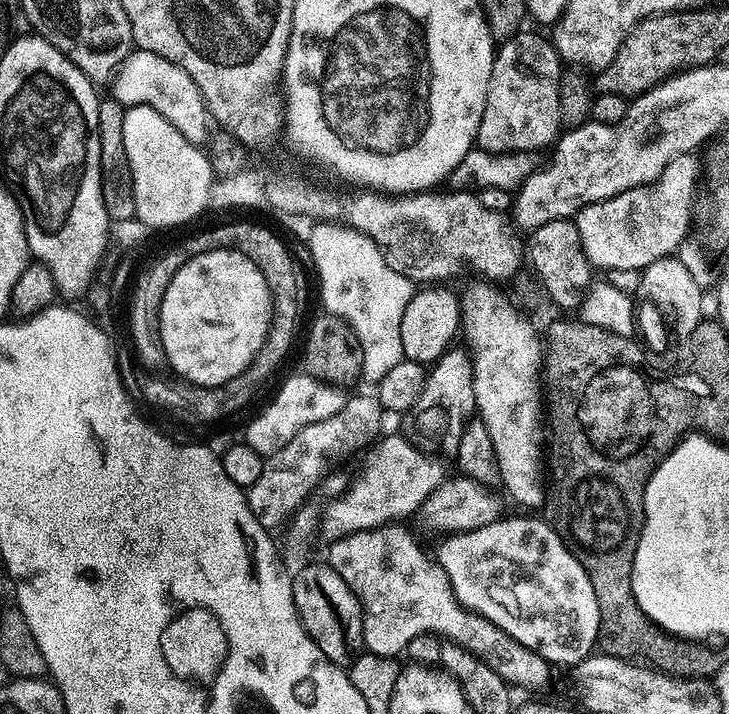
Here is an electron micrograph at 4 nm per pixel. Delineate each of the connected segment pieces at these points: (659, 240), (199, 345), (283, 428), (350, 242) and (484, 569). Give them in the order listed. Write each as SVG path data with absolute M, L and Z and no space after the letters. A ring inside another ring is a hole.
M692 154L674 158L651 184L631 188L597 204L588 204L582 211L576 213L574 219L578 226L578 234L582 238L582 250L588 261L592 263L593 269L642 270L650 266L650 262L656 262L662 256L671 256L677 251L676 247L688 236L688 228L690 232L690 223L694 214L692 190L696 186L696 158Z
M214 249L198 254L185 262L174 274L170 286L166 286L165 297L160 307L160 337L162 356L177 377L202 387L216 387L230 382L230 378L241 374L262 350L266 334L270 330L271 296L262 278L262 270L246 258L246 254L233 249Z
M297 374L288 376L284 380L284 385L276 392L276 397L253 418L248 424L242 436L243 443L250 445L259 456L265 458L274 455L298 430L302 430L310 422L322 422L322 418L330 418L333 414L338 414L342 410L346 399L346 392L343 387L335 384L324 384L316 380L313 376Z
M316 222L311 225L312 233L308 236L308 252L312 255L312 264L320 275L320 296L324 299L325 313L342 318L354 330L358 342L362 346L361 377L369 380L372 386L386 378L387 372L398 362L405 359L401 341L402 314L414 293L413 281L386 264L386 258L378 250L378 246L366 234L349 228L339 222Z
M520 514L524 516L512 516L501 518L490 522L484 528L475 528L469 532L457 532L449 535L440 544L440 549L434 552L434 559L440 563L442 570L446 570L446 578L450 582L450 586L454 590L454 594L458 598L458 602L467 608L470 612L477 612L482 618L486 618L490 622L494 622L494 626L498 626L502 630L506 630L506 634L510 634L518 642L522 642L522 646L526 646L530 650L534 650L547 660L549 665L556 664L572 664L579 665L597 647L598 637L600 634L600 607L598 606L598 598L594 598L594 586L590 586L590 578L586 574L586 570L582 566L582 562L578 562L578 558L574 558L574 554L564 544L564 539L552 529L552 525L543 518L537 518L532 514Z

